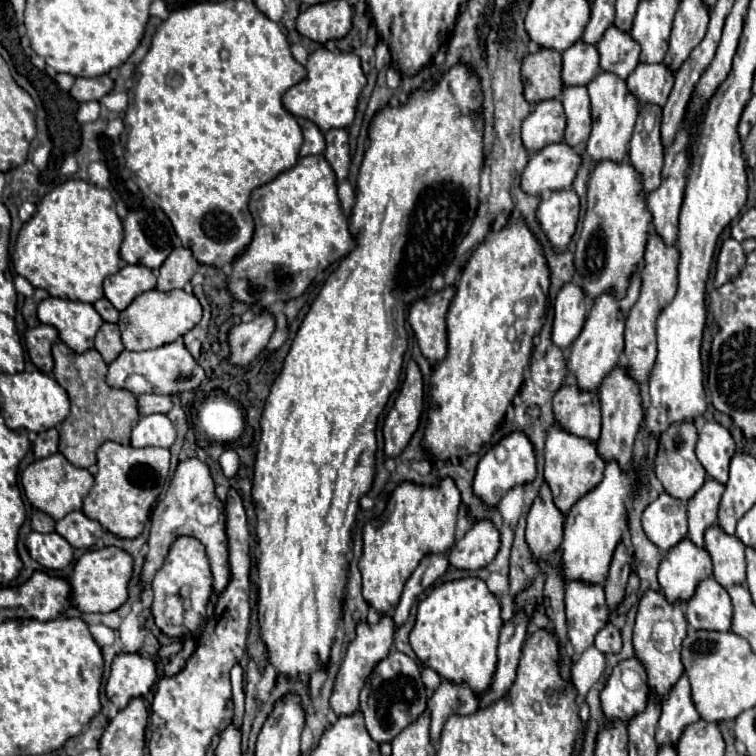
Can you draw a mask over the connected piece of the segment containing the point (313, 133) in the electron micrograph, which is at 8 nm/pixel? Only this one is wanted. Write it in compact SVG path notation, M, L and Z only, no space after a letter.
M300 120L304 142L300 148L300 156L310 156L310 154L322 154L324 152L324 134L318 130L318 126L310 120Z

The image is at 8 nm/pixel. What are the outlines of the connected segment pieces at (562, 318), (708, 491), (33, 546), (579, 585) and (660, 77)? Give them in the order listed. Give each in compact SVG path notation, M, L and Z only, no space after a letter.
M566 282L554 300L552 340L560 348L568 348L580 334L588 314L586 292L574 282Z
M708 478L704 486L688 500L688 538L700 548L704 546L704 532L716 524L722 492L724 484Z
M30 532L26 538L26 548L30 556L48 570L62 570L72 562L72 546L56 532L40 534Z
M570 580L566 584L566 618L568 636L574 646L572 662L594 644L594 636L608 624L608 606L604 602L604 586L582 580Z
M664 62L658 64L638 64L636 70L628 76L628 90L640 98L640 102L650 102L664 106L668 94L674 86L674 70Z

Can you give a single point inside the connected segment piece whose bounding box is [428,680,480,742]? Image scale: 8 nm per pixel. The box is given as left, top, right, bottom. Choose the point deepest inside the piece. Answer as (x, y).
(450, 698)

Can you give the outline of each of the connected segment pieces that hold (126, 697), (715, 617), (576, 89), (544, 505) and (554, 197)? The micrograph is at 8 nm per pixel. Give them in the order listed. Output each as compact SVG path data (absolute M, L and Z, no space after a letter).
M118 654L106 682L106 696L118 708L126 708L130 700L144 696L156 680L156 666L140 654Z
M708 578L700 582L696 594L686 602L684 616L694 630L728 632L732 624L730 596L714 578Z
M566 86L562 92L562 104L568 118L564 142L570 146L580 146L588 140L592 130L590 98L586 86Z
M544 482L538 498L528 512L526 526L528 546L532 546L532 554L536 554L536 560L544 560L558 550L560 538L564 534L564 518L566 516L554 504L550 486Z
M572 188L554 190L546 194L538 206L538 220L554 244L554 248L566 248L574 236L580 212L580 198Z

